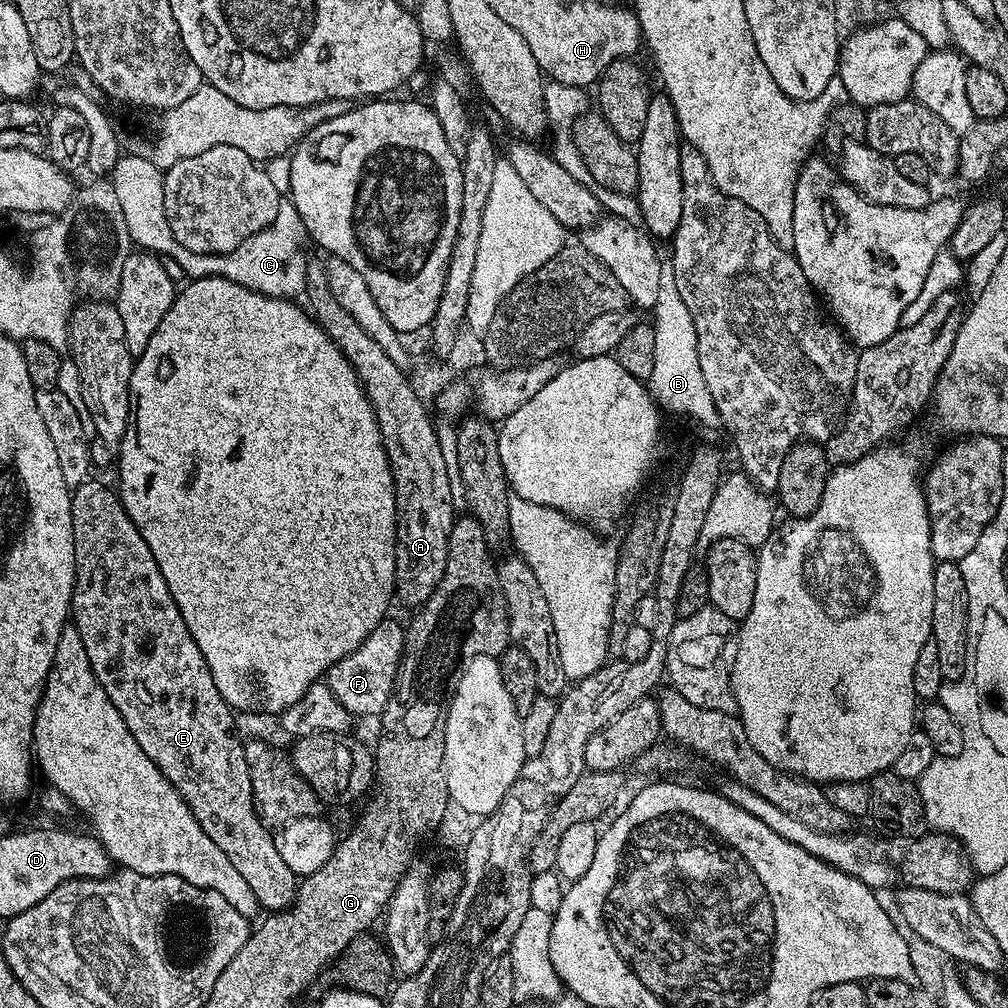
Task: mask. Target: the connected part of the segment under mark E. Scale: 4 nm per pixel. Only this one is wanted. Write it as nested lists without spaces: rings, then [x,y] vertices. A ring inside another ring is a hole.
[[[96,478],[88,479],[85,484],[80,484],[72,492],[72,525],[74,526],[76,581],[72,591],[70,620],[82,638],[82,646],[86,646],[86,658],[90,658],[90,666],[94,670],[102,690],[106,690],[106,694],[110,698],[110,702],[114,702],[118,714],[122,714],[130,734],[134,734],[134,742],[138,742],[138,746],[142,746],[146,758],[150,758],[150,762],[154,762],[154,766],[158,766],[158,770],[162,770],[164,777],[178,790],[178,794],[184,799],[186,806],[194,814],[198,826],[202,826],[202,830],[210,838],[210,842],[214,842],[214,846],[218,846],[218,850],[222,850],[222,854],[226,854],[226,858],[230,858],[230,862],[237,868],[238,874],[242,874],[242,878],[246,878],[246,884],[250,886],[257,905],[261,909],[268,908],[264,910],[269,913],[282,912],[285,908],[291,908],[296,901],[298,877],[294,874],[294,870],[290,870],[290,866],[286,866],[286,862],[282,862],[282,854],[278,854],[276,837],[270,831],[269,825],[264,823],[256,807],[256,802],[252,799],[248,759],[244,753],[245,745],[240,744],[239,738],[236,737],[236,728],[232,725],[233,709],[228,707],[222,694],[218,694],[218,686],[214,686],[214,678],[206,666],[206,658],[202,658],[202,650],[198,650],[198,642],[194,642],[194,638],[190,638],[190,630],[186,630],[186,622],[182,622],[182,614],[166,586],[166,578],[162,578],[162,570],[158,570],[158,562],[154,562],[154,554],[150,554],[150,546],[146,546],[142,534],[138,534],[134,522],[126,514],[119,495],[113,489],[111,492],[102,481],[96,480]]]

